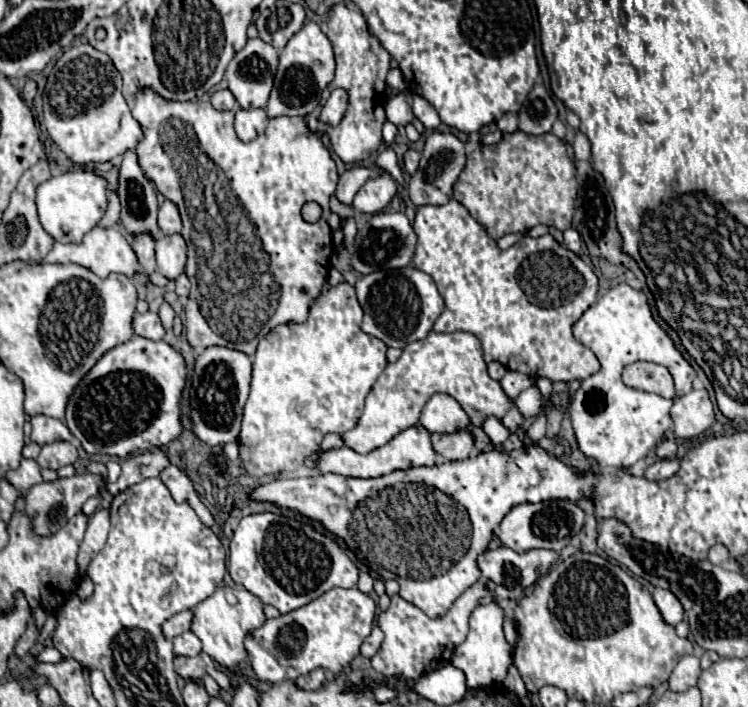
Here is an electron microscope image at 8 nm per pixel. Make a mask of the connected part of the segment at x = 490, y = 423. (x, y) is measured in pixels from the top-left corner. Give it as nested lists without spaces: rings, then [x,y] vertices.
[[[486,416],[482,428],[484,428],[484,432],[488,434],[488,438],[492,440],[494,446],[504,444],[504,442],[508,440],[508,436],[510,436],[510,432],[502,426],[502,422],[500,422],[496,416]]]

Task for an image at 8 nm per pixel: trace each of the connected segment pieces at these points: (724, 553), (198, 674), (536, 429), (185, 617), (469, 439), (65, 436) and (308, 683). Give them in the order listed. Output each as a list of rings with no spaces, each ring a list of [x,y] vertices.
[[[716,544],[712,550],[710,550],[710,562],[712,564],[720,564],[720,566],[726,566],[730,562],[730,554],[724,546]]]
[[[200,652],[198,656],[194,658],[186,658],[186,656],[176,656],[174,658],[174,668],[176,668],[176,674],[186,678],[186,680],[196,680],[200,682],[206,674],[210,674],[214,670],[214,660],[206,654],[206,652]]]
[[[542,412],[527,429],[527,435],[534,443],[537,443],[546,434],[546,415]]]
[[[190,610],[178,612],[178,614],[172,616],[170,620],[166,620],[166,624],[164,624],[164,628],[162,628],[164,636],[166,636],[168,640],[172,640],[174,636],[178,636],[178,634],[182,634],[182,632],[188,632],[190,626],[192,626],[192,618],[194,618],[194,614],[192,614]]]
[[[464,428],[464,430],[456,430],[452,434],[432,434],[432,440],[434,440],[434,450],[442,458],[466,460],[474,450],[476,436],[468,428]]]
[[[34,416],[30,420],[30,424],[32,424],[30,440],[40,446],[50,444],[54,440],[74,440],[72,432],[66,428],[66,424],[62,420],[48,418],[48,416]]]
[[[314,670],[306,676],[300,676],[296,680],[296,686],[302,688],[302,690],[320,690],[322,688],[322,682],[324,682],[324,670]]]

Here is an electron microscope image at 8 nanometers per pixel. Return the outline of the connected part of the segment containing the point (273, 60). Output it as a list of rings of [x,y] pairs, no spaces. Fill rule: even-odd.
[[[260,38],[248,40],[246,46],[234,56],[234,60],[228,64],[226,80],[228,80],[228,88],[234,92],[242,108],[266,108],[270,90],[274,86],[274,74],[278,70],[278,60],[280,60],[278,50]]]

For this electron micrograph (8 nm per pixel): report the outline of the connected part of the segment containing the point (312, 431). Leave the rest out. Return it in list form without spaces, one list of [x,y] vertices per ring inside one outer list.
[[[344,282],[324,290],[322,296],[318,296],[314,308],[310,308],[310,318],[304,324],[278,326],[260,340],[254,356],[250,396],[244,406],[242,432],[238,438],[240,460],[250,476],[262,478],[268,474],[292,472],[304,464],[304,458],[320,446],[326,434],[342,434],[358,424],[364,398],[388,364],[388,346],[382,340],[362,332],[360,324],[362,308],[358,304],[356,290]]]

